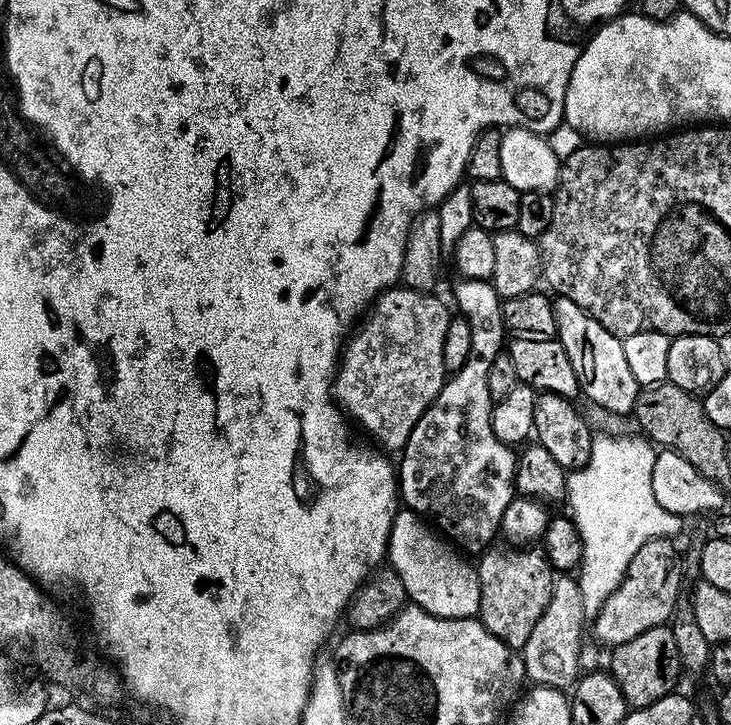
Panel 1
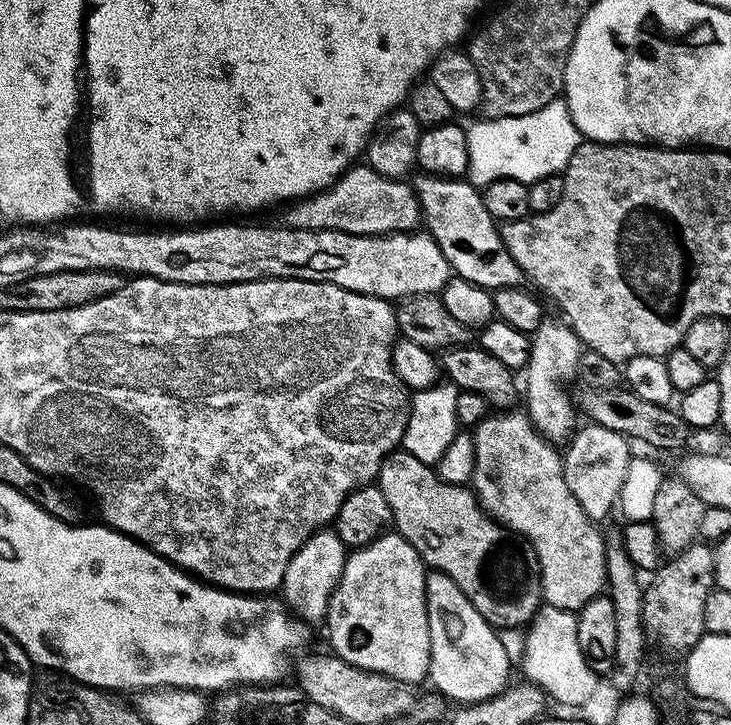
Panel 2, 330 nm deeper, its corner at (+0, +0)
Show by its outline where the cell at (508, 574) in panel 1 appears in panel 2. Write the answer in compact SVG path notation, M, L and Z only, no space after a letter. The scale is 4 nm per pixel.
M403 450L391 452L384 459L380 466L378 486L382 490L382 498L386 498L386 506L390 506L392 511L391 523L395 531L406 538L410 546L414 546L414 550L418 550L425 565L434 565L435 571L448 575L457 584L485 623L496 630L529 623L544 599L536 551L531 544L521 542L503 524L493 520L483 510L471 487L440 479L435 467L423 464Z

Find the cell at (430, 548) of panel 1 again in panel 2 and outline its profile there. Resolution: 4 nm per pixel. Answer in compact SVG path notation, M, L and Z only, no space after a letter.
M432 570L426 574L426 578L424 593L431 642L427 677L435 687L433 689L445 699L461 705L486 701L503 692L511 677L510 658L499 638L501 635L493 626L485 623L448 575Z

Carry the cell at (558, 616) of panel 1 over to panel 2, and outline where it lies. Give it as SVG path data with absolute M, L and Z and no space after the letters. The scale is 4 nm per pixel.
M585 423L573 431L566 447L563 449L564 477L566 486L570 486L570 494L578 498L578 506L586 512L594 522L601 522L608 516L611 508L617 507L622 482L626 482L626 470L634 459L634 452L628 449L629 437L620 432L610 430L601 424Z

